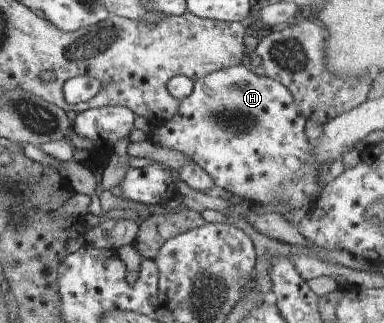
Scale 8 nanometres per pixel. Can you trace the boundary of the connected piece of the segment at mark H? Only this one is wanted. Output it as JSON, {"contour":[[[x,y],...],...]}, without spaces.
{"contour":[[[243,63],[196,79],[192,93],[180,100],[173,117],[162,126],[155,127],[149,141],[188,156],[210,175],[216,186],[249,199],[253,205],[271,208],[284,203],[300,209],[323,191],[323,187],[318,185],[319,169],[314,169],[312,163],[312,144],[304,133],[307,121],[286,87]]]}

